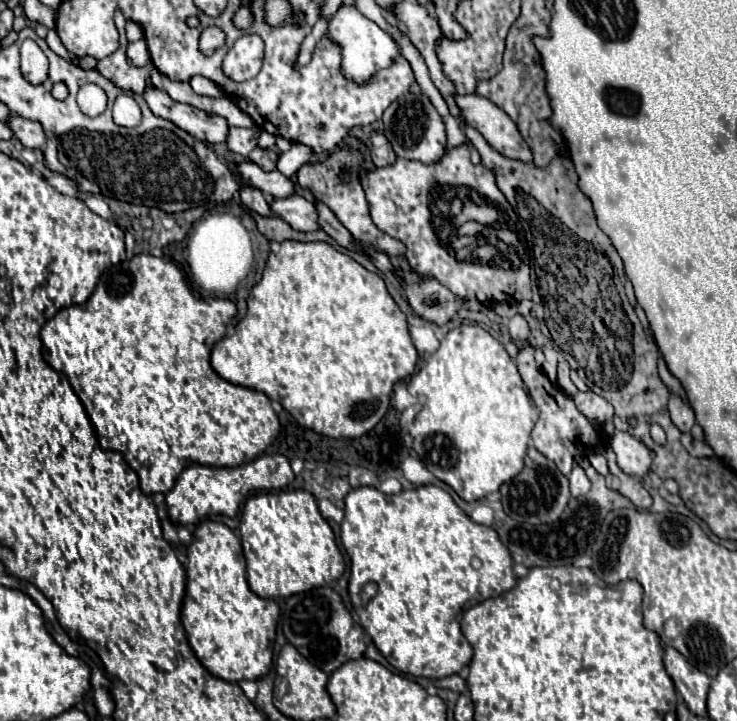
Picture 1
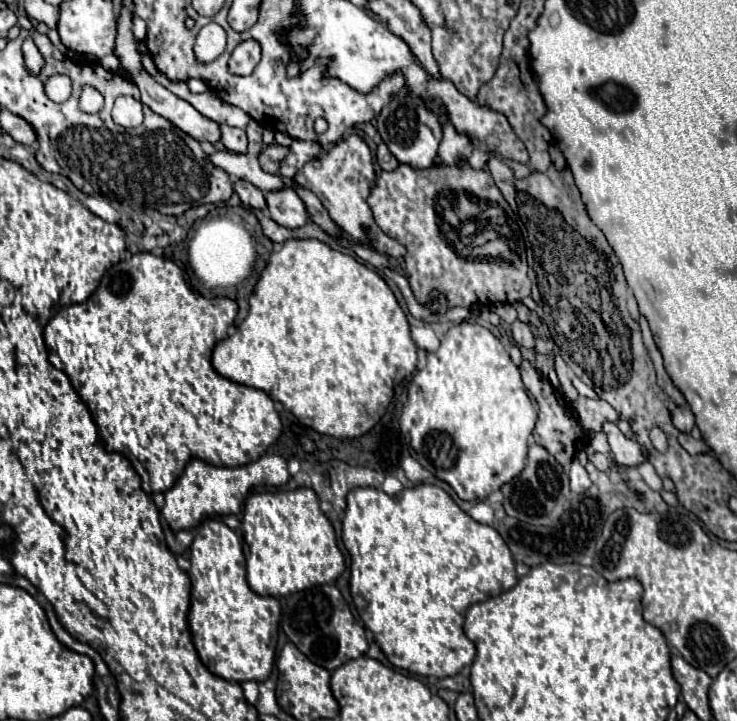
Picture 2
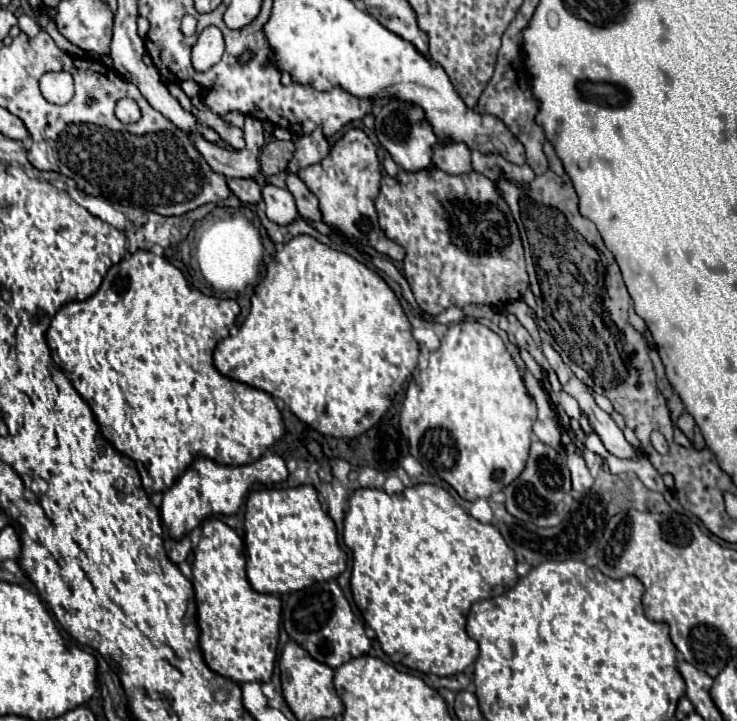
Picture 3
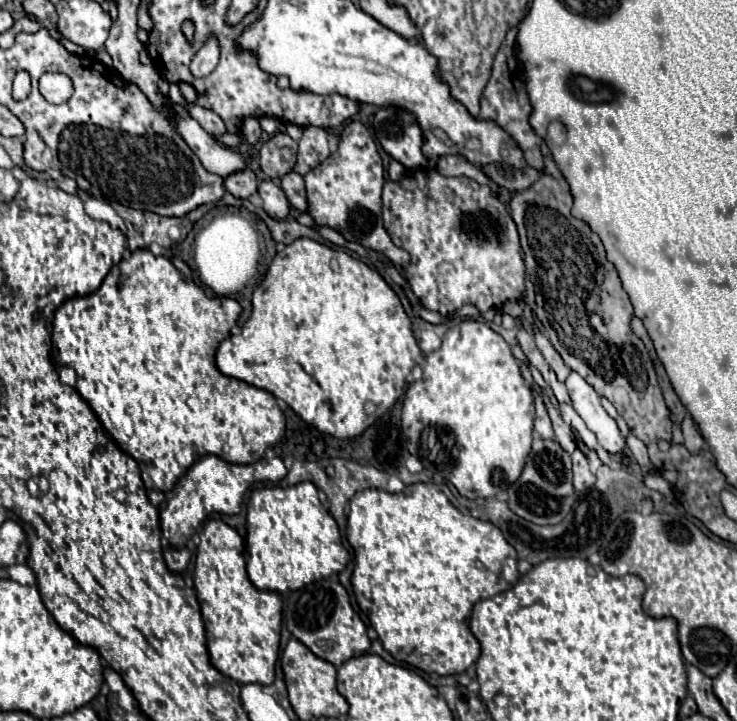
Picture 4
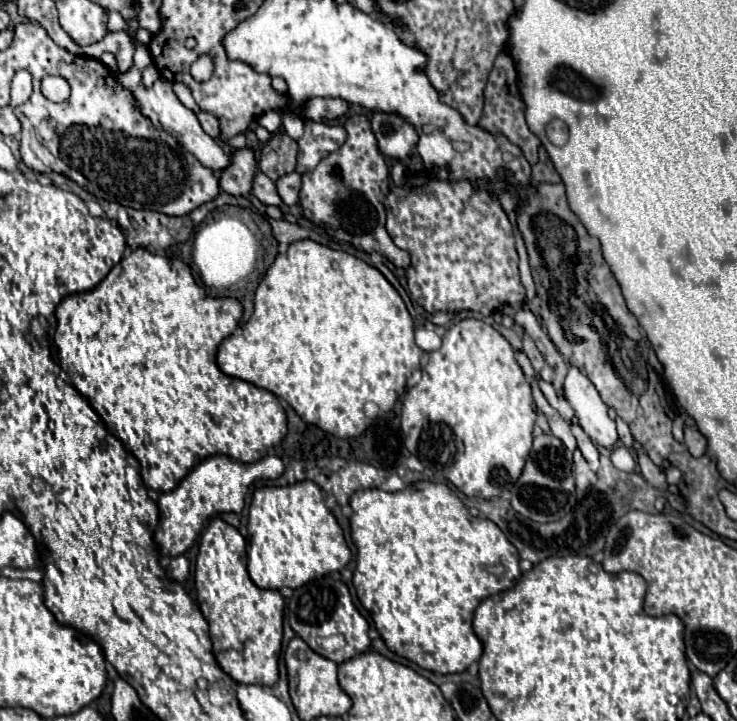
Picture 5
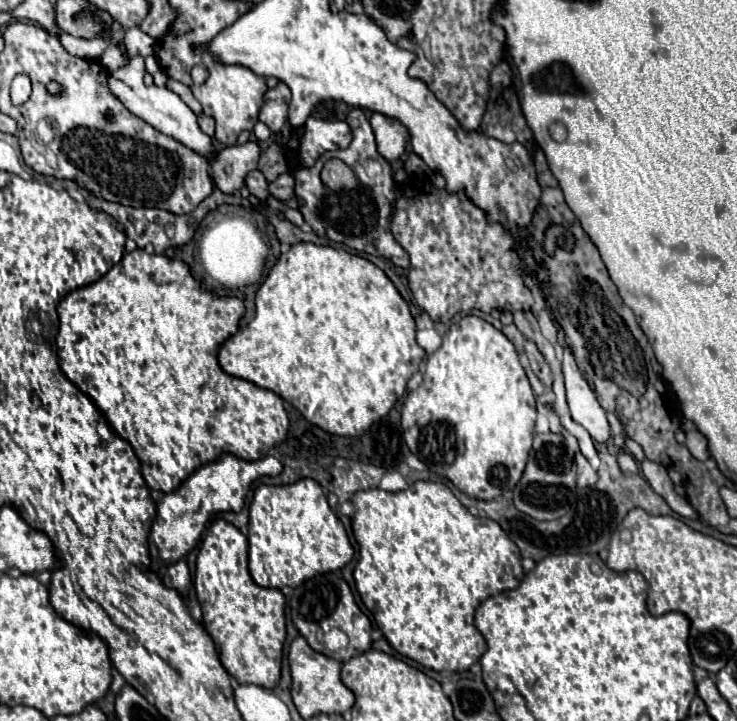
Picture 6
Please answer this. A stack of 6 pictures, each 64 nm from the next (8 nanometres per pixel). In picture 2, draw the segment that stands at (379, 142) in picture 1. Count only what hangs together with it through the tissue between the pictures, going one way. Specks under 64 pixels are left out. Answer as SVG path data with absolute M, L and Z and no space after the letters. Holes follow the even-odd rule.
M384 142L378 144L378 148L376 148L376 158L378 158L378 164L380 164L382 170L392 172L392 170L398 168L398 160L390 154L390 150L388 150L388 146L384 146Z

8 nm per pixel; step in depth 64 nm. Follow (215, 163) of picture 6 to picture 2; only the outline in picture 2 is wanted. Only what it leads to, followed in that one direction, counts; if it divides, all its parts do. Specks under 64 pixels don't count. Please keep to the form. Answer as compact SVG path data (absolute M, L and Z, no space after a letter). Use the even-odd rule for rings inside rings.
M236 180L234 182L234 192L240 196L242 204L248 208L264 208L266 200L264 200L264 192L258 190L254 184L246 182L246 180Z

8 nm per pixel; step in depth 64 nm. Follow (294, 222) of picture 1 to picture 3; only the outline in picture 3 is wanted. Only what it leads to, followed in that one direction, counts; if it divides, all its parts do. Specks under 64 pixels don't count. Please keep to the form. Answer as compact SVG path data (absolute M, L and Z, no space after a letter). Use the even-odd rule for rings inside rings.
M274 184L262 186L262 200L266 204L266 216L276 224L292 224L298 218L296 202L292 202L292 194L286 188L278 188Z

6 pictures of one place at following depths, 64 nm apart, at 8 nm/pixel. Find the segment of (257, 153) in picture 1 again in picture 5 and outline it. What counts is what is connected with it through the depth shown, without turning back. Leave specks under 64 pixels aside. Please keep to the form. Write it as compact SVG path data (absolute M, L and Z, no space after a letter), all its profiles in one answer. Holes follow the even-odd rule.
M278 132L264 144L258 166L272 182L276 182L276 178L294 172L296 152L298 144L290 136Z

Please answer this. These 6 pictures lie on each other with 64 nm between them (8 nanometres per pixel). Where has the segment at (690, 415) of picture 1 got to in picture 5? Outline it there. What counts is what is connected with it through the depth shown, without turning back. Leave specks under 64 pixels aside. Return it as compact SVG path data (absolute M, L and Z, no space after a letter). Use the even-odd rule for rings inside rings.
M686 426L686 428L684 428L684 436L686 436L684 444L688 446L690 454L692 454L694 458L704 456L704 452L706 452L706 438L698 432L698 428L694 428L694 426Z

